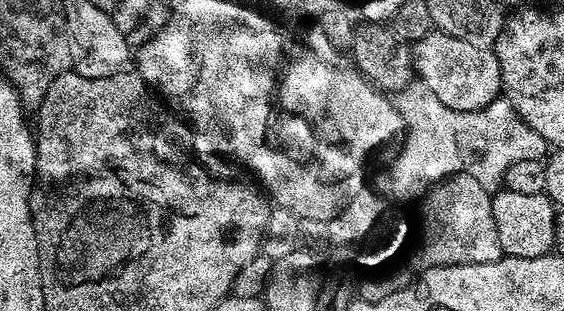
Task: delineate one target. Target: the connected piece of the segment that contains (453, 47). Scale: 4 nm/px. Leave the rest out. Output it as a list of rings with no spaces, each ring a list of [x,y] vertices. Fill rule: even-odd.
[[[431,32],[413,43],[414,73],[421,85],[436,92],[440,104],[448,104],[456,112],[476,112],[496,101],[502,94],[500,60],[489,46],[468,44],[441,32]]]

